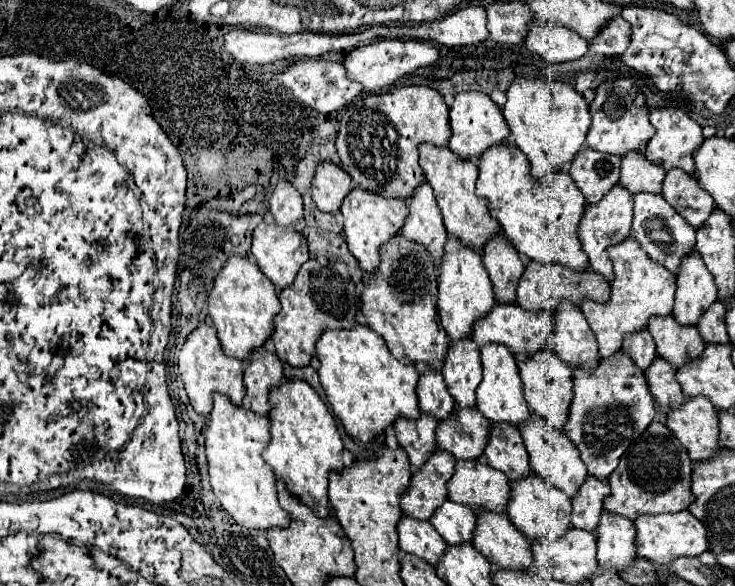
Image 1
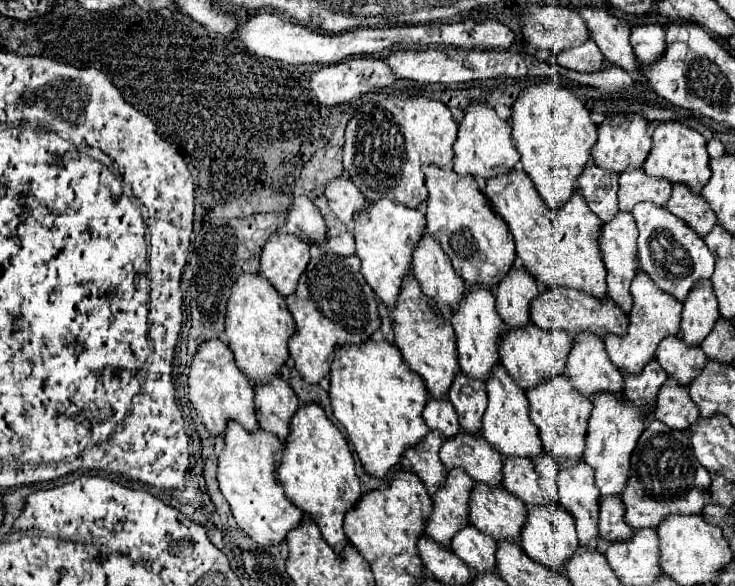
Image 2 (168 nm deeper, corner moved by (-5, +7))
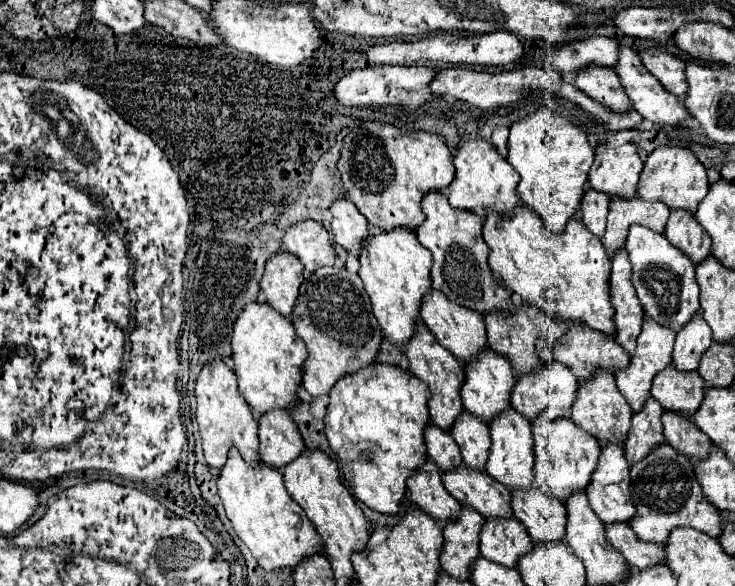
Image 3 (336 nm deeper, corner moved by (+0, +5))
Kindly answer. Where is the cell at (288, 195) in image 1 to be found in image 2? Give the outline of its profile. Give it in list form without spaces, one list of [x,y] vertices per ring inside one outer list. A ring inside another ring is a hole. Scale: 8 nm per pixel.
[[[300,196],[294,200],[290,208],[290,216],[286,222],[286,232],[314,244],[324,244],[326,242],[326,220],[322,218],[320,210],[306,198]]]

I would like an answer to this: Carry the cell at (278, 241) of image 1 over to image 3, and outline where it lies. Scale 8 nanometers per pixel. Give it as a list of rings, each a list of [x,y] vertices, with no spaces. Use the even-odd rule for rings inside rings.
[[[277,252],[265,264],[261,292],[277,312],[289,316],[299,296],[301,282],[303,282],[303,264],[299,264],[299,260],[295,260],[295,256],[291,256],[289,252]]]

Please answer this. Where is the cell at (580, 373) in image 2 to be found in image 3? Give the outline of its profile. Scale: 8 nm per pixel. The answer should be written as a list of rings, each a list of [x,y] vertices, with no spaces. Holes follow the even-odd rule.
[[[599,372],[599,376],[595,376],[595,380],[591,380],[591,384],[579,384],[577,388],[577,396],[575,402],[571,406],[571,418],[589,434],[593,434],[601,444],[603,442],[623,442],[627,436],[627,430],[631,426],[631,408],[627,404],[627,400],[623,400],[623,394],[617,390],[615,386],[615,378],[611,376],[611,372]]]

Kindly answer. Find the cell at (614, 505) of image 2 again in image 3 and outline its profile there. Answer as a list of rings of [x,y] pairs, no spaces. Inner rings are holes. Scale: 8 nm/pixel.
[[[611,524],[611,528],[605,528],[605,536],[613,548],[625,556],[631,568],[647,568],[657,562],[665,562],[663,546],[639,540],[629,524]]]

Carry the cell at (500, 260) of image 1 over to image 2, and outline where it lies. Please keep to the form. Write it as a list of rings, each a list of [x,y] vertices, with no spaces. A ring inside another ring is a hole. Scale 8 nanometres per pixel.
[[[516,266],[496,288],[496,312],[508,328],[522,328],[530,324],[530,304],[538,294],[538,284],[524,274],[524,268]]]

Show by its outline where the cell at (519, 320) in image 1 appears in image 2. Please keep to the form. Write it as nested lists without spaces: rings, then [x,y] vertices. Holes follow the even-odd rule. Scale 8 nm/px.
[[[528,324],[520,330],[508,330],[504,334],[504,340],[500,342],[500,364],[506,368],[512,380],[528,392],[548,378],[564,376],[570,348],[572,338],[568,338],[566,334],[544,334],[544,330],[536,330],[536,326]]]

